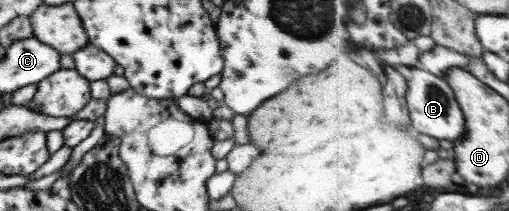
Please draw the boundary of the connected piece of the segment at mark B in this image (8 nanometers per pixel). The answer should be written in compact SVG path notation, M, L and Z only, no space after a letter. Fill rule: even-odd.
M414 66L406 67L405 73L410 85L407 105L410 111L412 129L418 134L425 134L438 140L458 139L465 131L465 115L458 104L454 91L444 77L438 77L429 71Z

